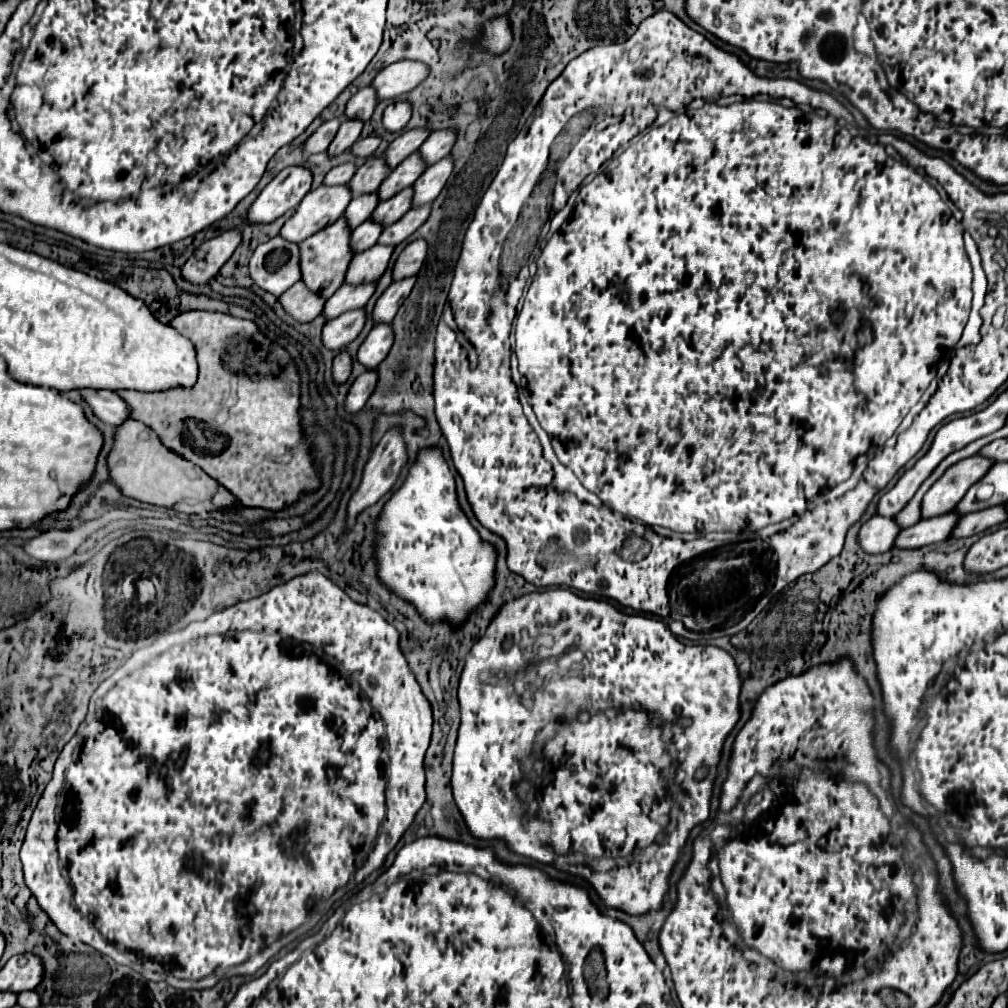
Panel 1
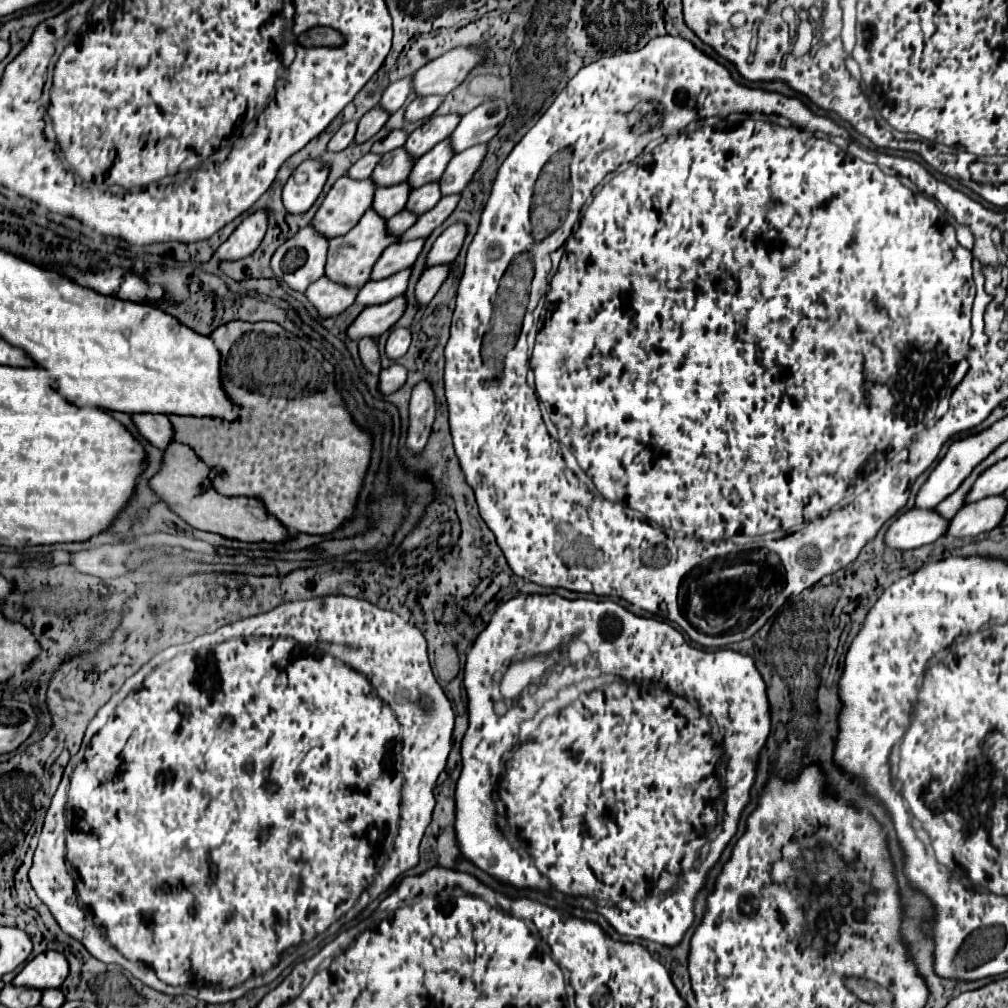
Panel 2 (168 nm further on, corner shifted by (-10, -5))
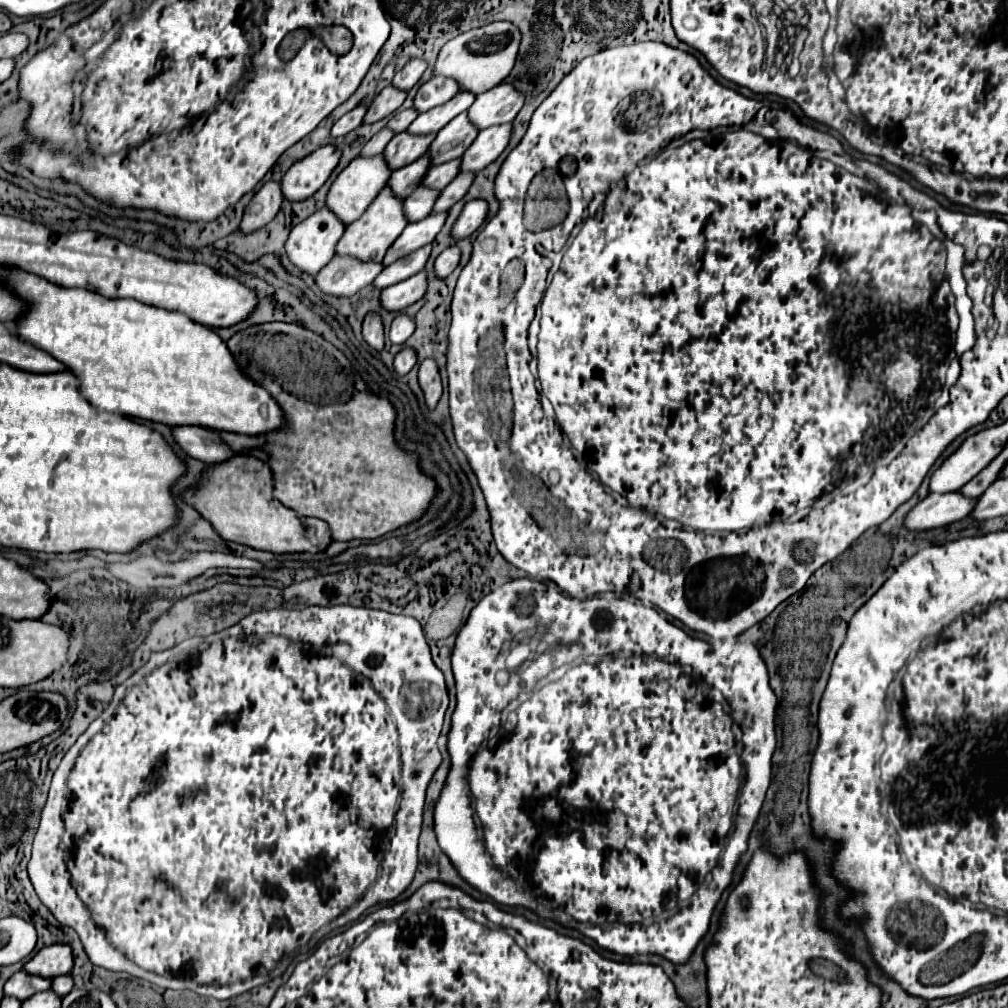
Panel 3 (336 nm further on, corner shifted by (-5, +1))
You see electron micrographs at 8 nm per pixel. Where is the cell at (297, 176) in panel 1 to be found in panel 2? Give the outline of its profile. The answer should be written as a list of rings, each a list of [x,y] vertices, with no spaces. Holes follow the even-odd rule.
[[[316,159],[304,161],[294,169],[282,191],[282,201],[288,213],[304,213],[314,205],[328,179],[328,171],[330,165]]]

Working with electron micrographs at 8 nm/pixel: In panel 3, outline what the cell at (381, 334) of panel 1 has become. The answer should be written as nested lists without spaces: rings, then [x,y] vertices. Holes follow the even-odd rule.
[[[397,315],[391,323],[391,331],[389,331],[389,339],[395,345],[403,345],[415,331],[415,323],[413,319],[409,319],[407,315]]]

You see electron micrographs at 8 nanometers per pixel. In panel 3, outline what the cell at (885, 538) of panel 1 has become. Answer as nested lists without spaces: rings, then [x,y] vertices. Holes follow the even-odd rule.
[[[931,493],[905,515],[903,527],[907,531],[927,531],[945,527],[967,517],[973,505],[975,505],[973,499],[967,499],[959,493],[945,493],[945,495]]]

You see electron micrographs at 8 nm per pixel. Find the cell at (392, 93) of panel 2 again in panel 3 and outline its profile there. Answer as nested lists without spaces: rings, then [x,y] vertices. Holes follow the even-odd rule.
[[[411,59],[401,71],[395,73],[391,85],[393,85],[395,89],[399,89],[399,91],[409,91],[409,89],[421,79],[425,67],[427,67],[425,61],[421,61],[421,59]]]

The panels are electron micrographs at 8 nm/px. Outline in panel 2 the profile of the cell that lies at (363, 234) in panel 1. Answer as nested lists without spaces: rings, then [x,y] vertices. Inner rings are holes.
[[[402,209],[400,213],[396,213],[394,217],[388,219],[388,233],[392,235],[402,235],[406,229],[410,229],[410,225],[414,225],[418,221],[418,215],[408,211],[408,209]]]

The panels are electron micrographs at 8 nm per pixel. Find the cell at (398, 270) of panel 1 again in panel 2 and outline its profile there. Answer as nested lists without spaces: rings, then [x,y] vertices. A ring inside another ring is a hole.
[[[454,223],[450,225],[434,243],[434,247],[430,249],[428,257],[426,257],[426,265],[432,267],[432,265],[450,265],[454,263],[454,259],[458,257],[462,245],[464,245],[464,239],[466,239],[466,225],[464,223]]]

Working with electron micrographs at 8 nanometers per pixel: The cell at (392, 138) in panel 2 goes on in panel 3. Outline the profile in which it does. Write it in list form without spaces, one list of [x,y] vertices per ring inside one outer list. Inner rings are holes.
[[[411,107],[411,109],[405,109],[405,111],[399,111],[397,115],[393,115],[393,119],[387,123],[387,129],[391,129],[393,133],[403,133],[407,131],[407,127],[413,123],[413,119],[417,117],[419,113]]]

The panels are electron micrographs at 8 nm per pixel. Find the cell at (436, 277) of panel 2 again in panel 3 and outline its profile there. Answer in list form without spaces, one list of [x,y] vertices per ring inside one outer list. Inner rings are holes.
[[[451,245],[447,247],[437,259],[435,259],[435,265],[433,265],[433,273],[437,279],[445,279],[459,263],[459,257],[461,257],[461,251],[457,245]]]

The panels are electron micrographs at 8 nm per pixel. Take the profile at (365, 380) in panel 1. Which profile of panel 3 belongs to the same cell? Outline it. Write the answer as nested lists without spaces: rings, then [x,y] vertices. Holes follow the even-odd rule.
[[[403,349],[395,355],[395,361],[393,361],[393,369],[397,375],[407,375],[411,371],[411,367],[415,365],[417,357],[415,357],[415,351],[413,349]]]

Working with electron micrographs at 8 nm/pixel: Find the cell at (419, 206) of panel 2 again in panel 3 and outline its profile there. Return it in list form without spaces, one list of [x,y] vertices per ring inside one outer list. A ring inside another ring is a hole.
[[[459,159],[455,161],[447,161],[443,165],[435,165],[429,167],[429,171],[425,173],[425,177],[421,179],[421,187],[431,187],[435,191],[441,191],[443,187],[447,187],[447,183],[451,183],[451,179],[455,179],[459,173]]]

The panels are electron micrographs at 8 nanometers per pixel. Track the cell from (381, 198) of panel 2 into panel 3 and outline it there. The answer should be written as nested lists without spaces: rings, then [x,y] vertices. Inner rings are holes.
[[[423,155],[419,161],[413,161],[411,165],[393,171],[385,187],[389,187],[397,199],[405,199],[417,189],[419,179],[423,179],[423,175],[427,173],[427,167],[429,167],[429,155]]]

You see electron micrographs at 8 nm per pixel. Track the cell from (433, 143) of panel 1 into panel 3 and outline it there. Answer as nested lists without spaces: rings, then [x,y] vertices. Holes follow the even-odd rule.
[[[499,83],[497,87],[477,95],[475,103],[469,107],[469,121],[481,129],[491,125],[511,123],[519,109],[523,107],[523,95],[515,91],[509,83]]]

